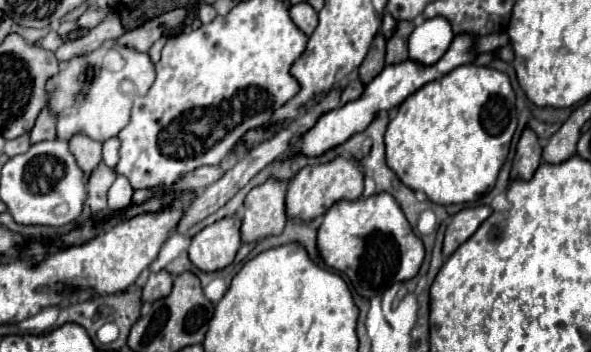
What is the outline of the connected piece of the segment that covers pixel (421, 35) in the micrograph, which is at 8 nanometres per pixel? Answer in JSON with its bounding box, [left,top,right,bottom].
[408,17,454,65]

